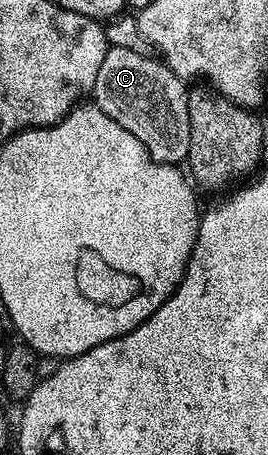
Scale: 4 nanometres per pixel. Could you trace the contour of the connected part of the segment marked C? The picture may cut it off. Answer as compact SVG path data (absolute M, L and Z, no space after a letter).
M126 47L106 48L103 63L93 80L92 104L97 105L119 127L123 127L143 143L154 161L181 163L186 160L186 134L179 113L173 110L173 88L179 84L177 74L160 60L152 61Z

